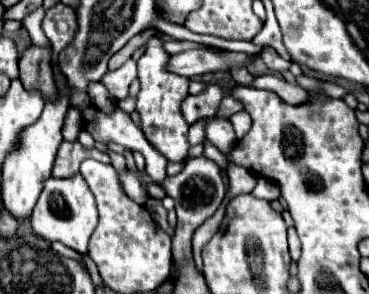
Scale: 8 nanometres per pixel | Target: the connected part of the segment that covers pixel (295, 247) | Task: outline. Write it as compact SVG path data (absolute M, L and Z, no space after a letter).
M289 227L289 251L291 251L291 259L297 261L301 255L301 243L299 243L295 227Z

